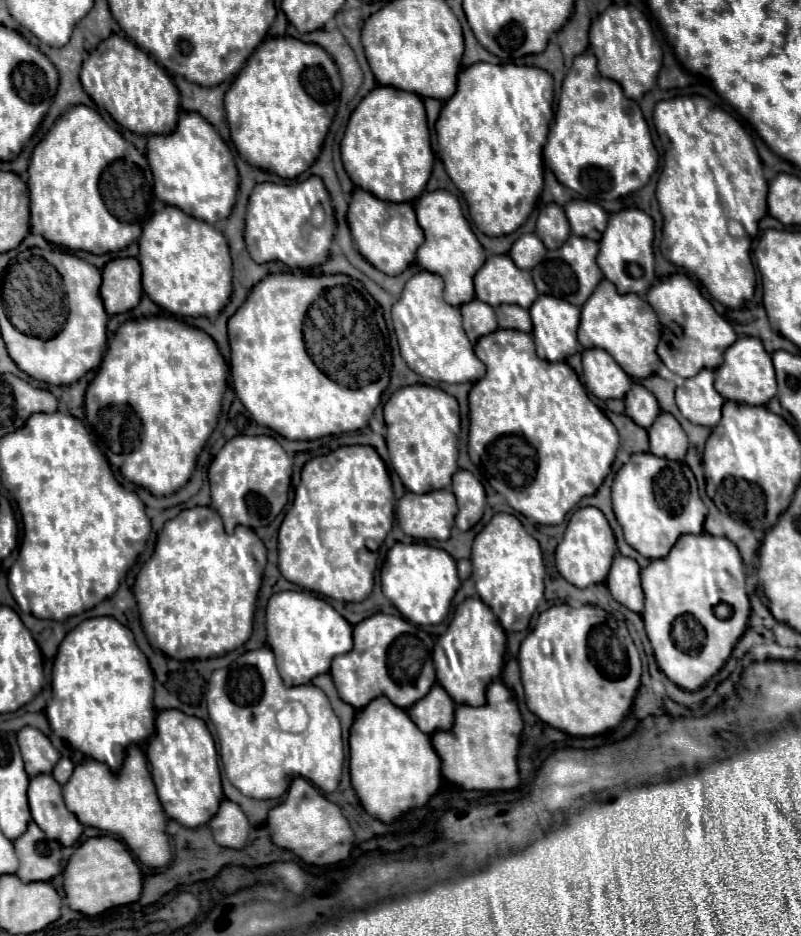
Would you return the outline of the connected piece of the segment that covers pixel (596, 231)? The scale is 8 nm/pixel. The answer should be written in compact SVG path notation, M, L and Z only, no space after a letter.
M573 199L565 205L565 213L575 235L585 235L593 241L601 239L609 217L603 207L585 199Z

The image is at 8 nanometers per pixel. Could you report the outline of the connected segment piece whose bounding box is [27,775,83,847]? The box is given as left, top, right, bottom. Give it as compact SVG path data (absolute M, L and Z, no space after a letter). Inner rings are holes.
M35 775L29 783L29 809L33 821L61 845L73 845L83 833L79 819L67 811L61 795L61 785L53 775Z

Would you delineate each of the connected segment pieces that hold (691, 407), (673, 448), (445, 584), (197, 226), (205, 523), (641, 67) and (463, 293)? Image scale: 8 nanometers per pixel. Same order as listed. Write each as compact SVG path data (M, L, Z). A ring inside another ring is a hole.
M703 369L695 377L685 379L683 385L677 387L677 391L675 391L675 401L677 401L679 411L683 413L683 417L687 417L695 425L715 427L721 419L721 399L723 397L717 395L717 391L713 387L713 381L715 381L715 373L711 369Z
M661 411L655 419L655 423L649 427L649 443L651 443L651 453L661 455L665 459L677 459L683 461L689 439L679 425L679 421L671 415Z
M395 543L381 567L381 585L385 597L405 619L415 625L437 625L447 617L451 599L459 589L455 559L447 551L427 543Z
M165 205L139 237L142 288L151 301L175 317L215 317L231 297L231 255L227 239L209 223Z
M211 507L185 509L175 519L167 521L157 537L151 559L137 573L133 589L139 605L141 625L151 647L177 661L219 657L241 647L252 633L253 611L265 563L267 549L263 547L261 539L253 533L253 529L235 527L235 533L227 535L221 517Z
M631 4L607 7L589 27L589 47L597 57L597 69L603 77L621 83L629 99L641 99L657 79L661 67L661 45L656 42L645 15Z
M425 191L417 201L415 201L415 213L417 213L417 223L425 233L425 243L417 249L417 263L443 277L445 281L445 301L453 307L459 307L461 303L467 303L469 299L475 297L473 291L473 275L481 263L485 263L487 253L477 241L475 233L471 231L467 219L463 217L463 209L459 199L445 191Z

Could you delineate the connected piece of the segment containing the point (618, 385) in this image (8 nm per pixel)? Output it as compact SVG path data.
M605 349L583 351L583 381L599 399L621 399L631 387L629 375Z

